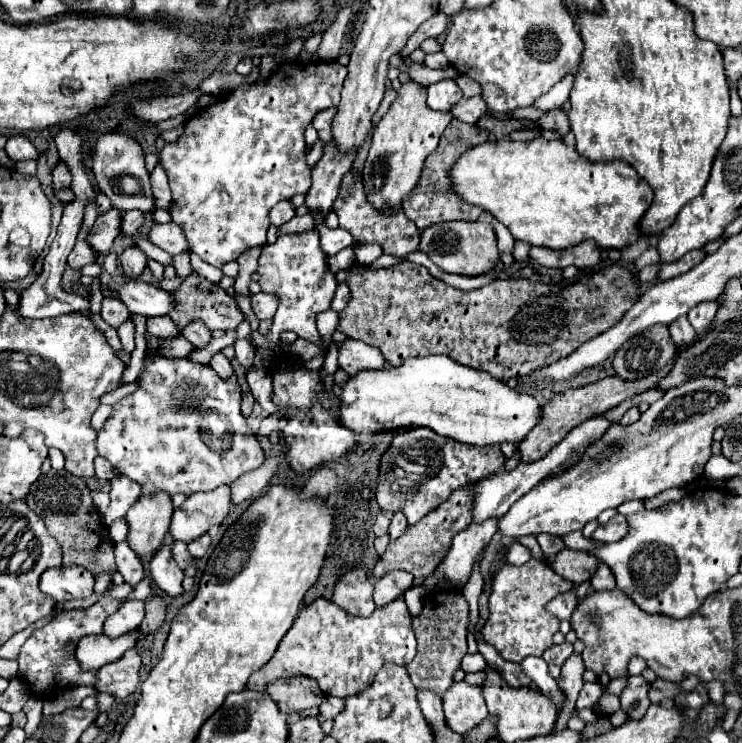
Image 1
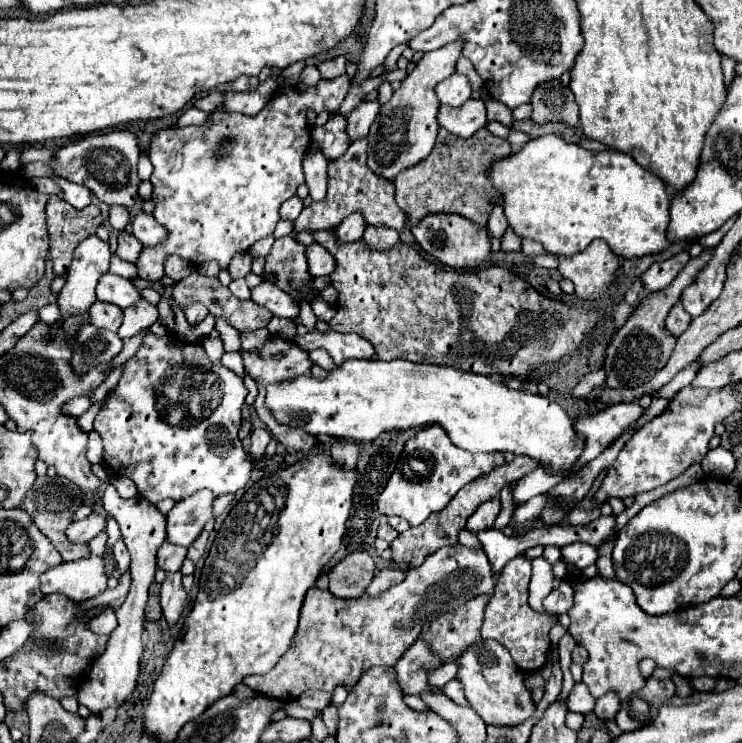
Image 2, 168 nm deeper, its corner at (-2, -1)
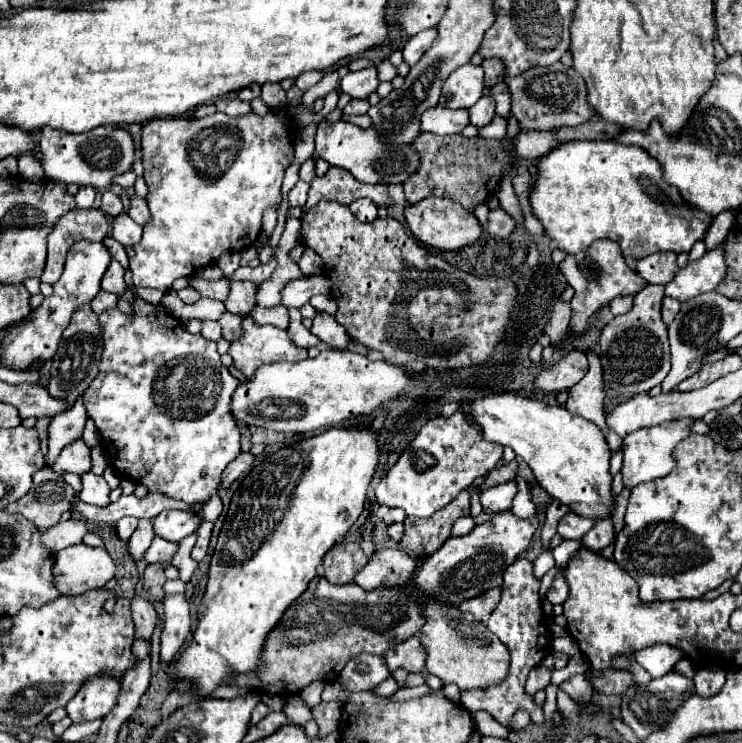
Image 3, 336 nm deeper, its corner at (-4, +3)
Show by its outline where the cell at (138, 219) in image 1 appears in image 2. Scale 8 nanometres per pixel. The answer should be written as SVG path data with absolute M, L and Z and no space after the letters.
M120 205L116 207L110 207L110 225L116 229L116 231L124 231L126 225L132 221L128 209L120 209Z

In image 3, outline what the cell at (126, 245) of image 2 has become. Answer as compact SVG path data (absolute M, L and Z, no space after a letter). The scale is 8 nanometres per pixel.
M120 213L112 221L112 237L118 243L122 243L124 247L126 245L136 245L142 237L142 227L136 221L132 221L126 213Z

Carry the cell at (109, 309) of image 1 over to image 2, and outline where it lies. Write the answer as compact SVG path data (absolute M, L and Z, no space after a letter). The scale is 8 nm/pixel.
M96 301L90 307L90 323L100 327L100 329L118 331L118 327L122 323L122 309L118 305L112 305L112 303Z

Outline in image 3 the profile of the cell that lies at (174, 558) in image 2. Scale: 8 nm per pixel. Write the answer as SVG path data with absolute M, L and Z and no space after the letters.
M154 537L154 541L148 547L144 559L148 563L170 563L174 553L176 553L176 547L178 547L176 543L170 543L170 541L162 539L162 537Z

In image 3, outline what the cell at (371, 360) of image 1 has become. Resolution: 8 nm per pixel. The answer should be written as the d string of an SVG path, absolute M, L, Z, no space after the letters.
M316 313L316 317L312 319L312 335L316 335L322 343L326 343L332 349L346 349L350 343L350 337L346 337L342 325L338 325L338 321L332 315L326 313Z

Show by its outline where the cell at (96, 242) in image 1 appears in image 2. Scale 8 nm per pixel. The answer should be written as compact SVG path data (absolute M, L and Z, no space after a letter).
M90 235L76 247L66 285L58 295L62 321L70 313L88 309L96 301L96 285L98 279L108 271L110 255L110 245L98 235Z

